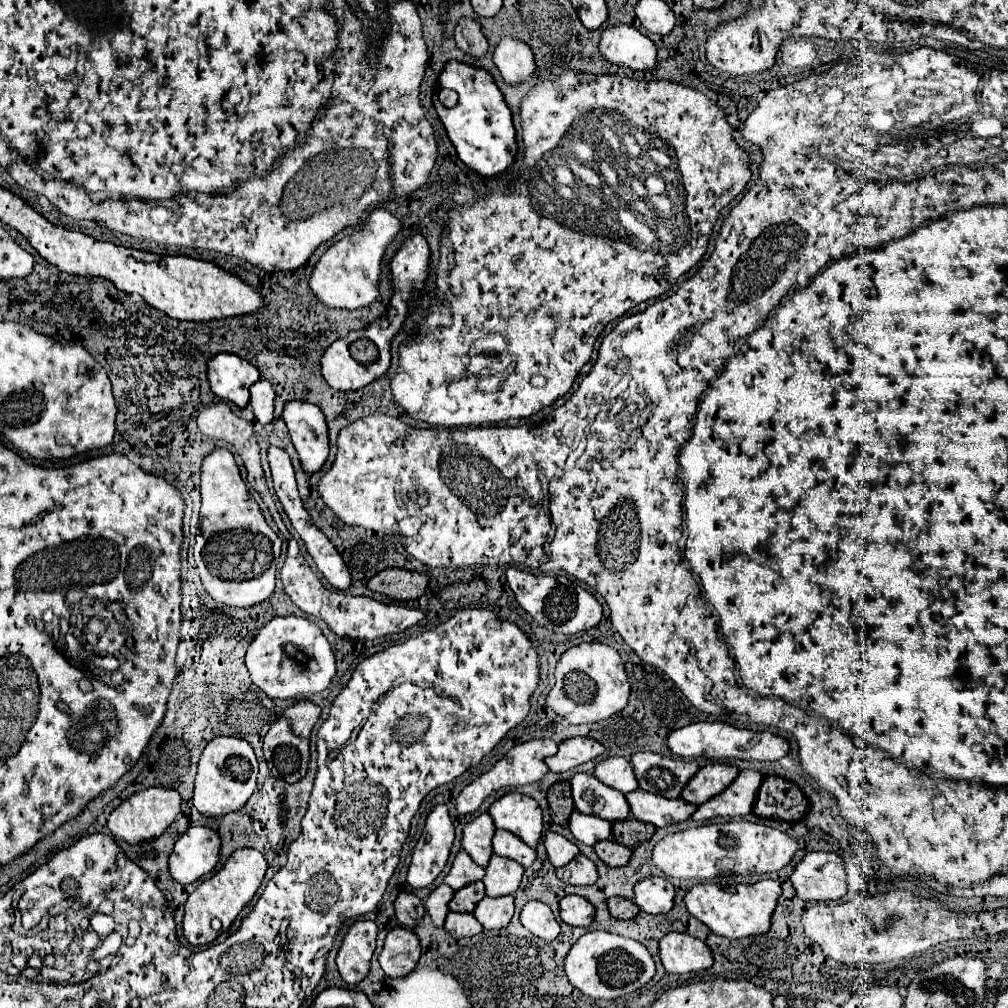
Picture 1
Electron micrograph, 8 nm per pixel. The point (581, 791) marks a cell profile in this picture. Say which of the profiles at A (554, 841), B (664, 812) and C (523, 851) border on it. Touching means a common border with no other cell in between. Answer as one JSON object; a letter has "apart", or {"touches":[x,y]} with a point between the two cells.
{"A":"apart","B":{"touches":[628,804]},"C":"apart"}

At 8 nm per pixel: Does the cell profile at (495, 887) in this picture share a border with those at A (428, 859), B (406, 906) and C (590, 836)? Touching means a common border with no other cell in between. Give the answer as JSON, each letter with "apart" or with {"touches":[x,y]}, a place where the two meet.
{"A":"apart","B":"apart","C":"apart"}

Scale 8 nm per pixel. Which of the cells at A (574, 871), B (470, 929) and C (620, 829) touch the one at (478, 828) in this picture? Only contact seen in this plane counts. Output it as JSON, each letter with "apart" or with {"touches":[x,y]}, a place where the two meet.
{"A":"apart","B":"apart","C":"apart"}

